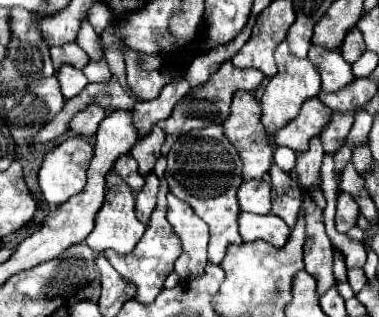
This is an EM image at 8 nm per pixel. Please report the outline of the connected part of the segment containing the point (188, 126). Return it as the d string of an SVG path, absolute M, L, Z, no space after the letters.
M231 61L221 63L219 69L209 77L207 83L203 83L203 85L199 85L199 87L193 87L193 89L185 95L185 99L181 99L181 101L175 105L173 113L171 113L167 119L163 119L163 121L157 123L157 125L165 131L165 135L167 135L163 155L167 155L167 151L169 151L171 145L175 143L175 139L181 137L181 135L185 135L187 131L191 131L191 129L201 129L201 127L209 127L209 125L221 125L221 123L227 119L227 115L229 115L229 105L231 105L233 93L235 93L237 89L251 91L251 89L255 89L261 81L263 81L263 75L261 75L261 71L257 71L257 69L237 69L237 67L233 67Z

